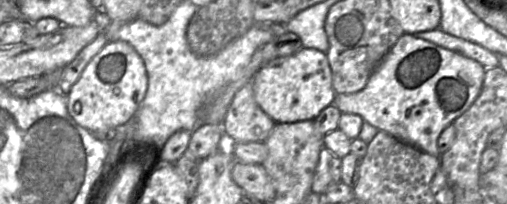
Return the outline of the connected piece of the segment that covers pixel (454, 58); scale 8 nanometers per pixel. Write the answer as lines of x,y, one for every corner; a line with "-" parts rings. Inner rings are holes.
404,33
397,42
392,46
389,52
386,54
384,59
381,61
379,66
375,69
375,71
371,74
366,86
352,94
336,94
333,105
336,106
342,113
350,113
359,115
362,119
371,124
372,126
379,129
379,131
384,131
397,139
412,145
432,156
440,156
437,146
437,140
440,133
450,124
454,122
460,115
462,115
465,111
467,111
470,106
474,103
474,101
479,96
484,78
485,78
486,68
480,64
478,61
466,57
458,52
445,49
439,45
436,45
430,41
416,38
412,34

